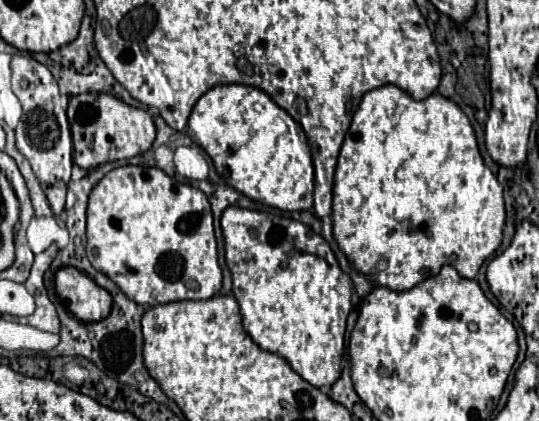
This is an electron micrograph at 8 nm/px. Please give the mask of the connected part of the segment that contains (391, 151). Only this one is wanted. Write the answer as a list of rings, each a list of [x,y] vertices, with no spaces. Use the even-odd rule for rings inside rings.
[[[386,84],[380,86],[376,90],[370,90],[362,96],[362,102],[358,106],[358,110],[354,112],[350,130],[346,132],[340,156],[338,156],[338,166],[336,166],[336,176],[334,176],[334,204],[332,204],[332,232],[334,238],[338,242],[338,246],[342,248],[342,252],[348,256],[350,264],[362,272],[362,274],[372,274],[374,280],[380,286],[388,286],[390,290],[410,290],[412,286],[416,286],[416,282],[422,282],[424,278],[430,278],[432,274],[436,274],[436,270],[440,270],[440,266],[454,266],[460,276],[464,278],[474,278],[480,270],[480,266],[484,264],[486,258],[490,258],[496,248],[502,242],[502,228],[505,226],[506,211],[504,198],[502,198],[502,184],[498,182],[498,178],[490,172],[490,168],[484,164],[480,150],[478,150],[478,142],[474,136],[474,130],[470,126],[468,116],[458,108],[458,104],[450,98],[444,98],[442,94],[434,92],[424,100],[414,100],[408,92],[404,92],[402,88],[394,86],[394,84]],[[384,260],[386,262],[386,270],[376,272],[376,264]]]

